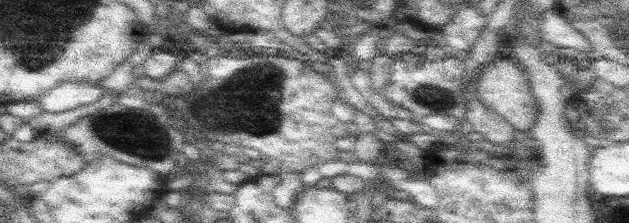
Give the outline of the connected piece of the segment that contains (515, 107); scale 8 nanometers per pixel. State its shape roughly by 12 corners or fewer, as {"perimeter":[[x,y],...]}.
{"perimeter":[[510,55],[485,66],[476,95],[530,133],[537,107],[525,67]]}

